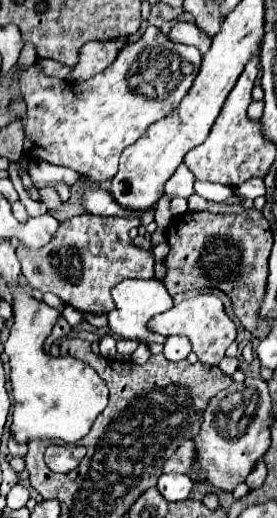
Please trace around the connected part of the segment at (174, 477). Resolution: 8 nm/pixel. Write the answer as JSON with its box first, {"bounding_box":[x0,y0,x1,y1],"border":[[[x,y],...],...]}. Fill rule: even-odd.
{"bounding_box":[158,473,192,501],"border":[[[162,473],[158,477],[158,491],[166,501],[182,501],[190,497],[192,481],[188,481],[186,475],[180,473]],[[170,495],[170,497],[168,497]]]}

